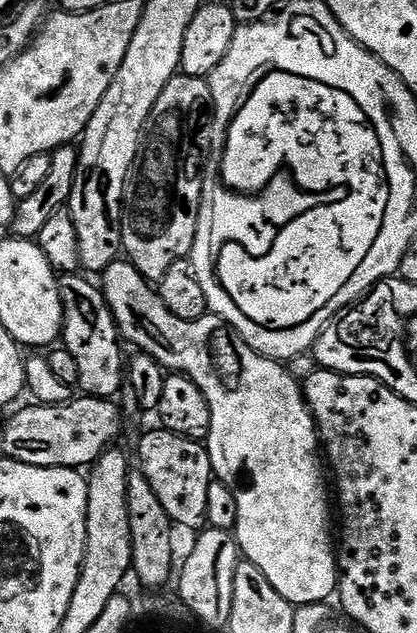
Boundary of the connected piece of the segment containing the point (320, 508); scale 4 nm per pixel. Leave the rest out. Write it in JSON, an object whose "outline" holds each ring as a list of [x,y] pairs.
{"outline":[[[125,259],[113,261],[113,263],[104,270],[100,275],[100,288],[108,307],[114,316],[114,322],[118,324],[118,332],[121,340],[127,346],[135,345],[133,348],[139,353],[147,353],[156,363],[160,363],[163,369],[171,374],[187,377],[196,383],[196,387],[200,387],[200,391],[204,395],[204,399],[208,399],[208,407],[210,408],[210,434],[206,436],[204,442],[206,449],[210,452],[210,462],[214,468],[214,477],[221,481],[222,484],[228,487],[228,491],[232,491],[232,495],[236,498],[236,527],[232,530],[241,553],[241,556],[247,561],[251,561],[256,567],[260,567],[260,571],[264,571],[264,579],[268,579],[268,583],[272,583],[272,587],[276,587],[276,591],[280,591],[280,595],[285,601],[289,601],[295,607],[303,605],[321,605],[329,602],[335,596],[338,586],[338,563],[336,552],[335,538],[330,538],[330,509],[332,513],[332,497],[326,494],[326,481],[322,478],[322,469],[318,466],[318,457],[320,461],[320,438],[318,436],[318,427],[314,424],[314,416],[310,414],[310,409],[306,406],[306,394],[300,381],[297,381],[292,374],[289,373],[287,366],[281,361],[274,361],[270,357],[265,357],[256,352],[252,347],[248,347],[248,343],[244,343],[244,339],[239,337],[225,321],[222,321],[216,316],[207,315],[196,319],[195,321],[185,321],[184,319],[176,319],[176,315],[172,315],[172,311],[168,311],[168,307],[164,307],[164,303],[158,298],[157,292],[152,288],[151,282],[143,279],[136,271],[136,267],[131,265]]]}

